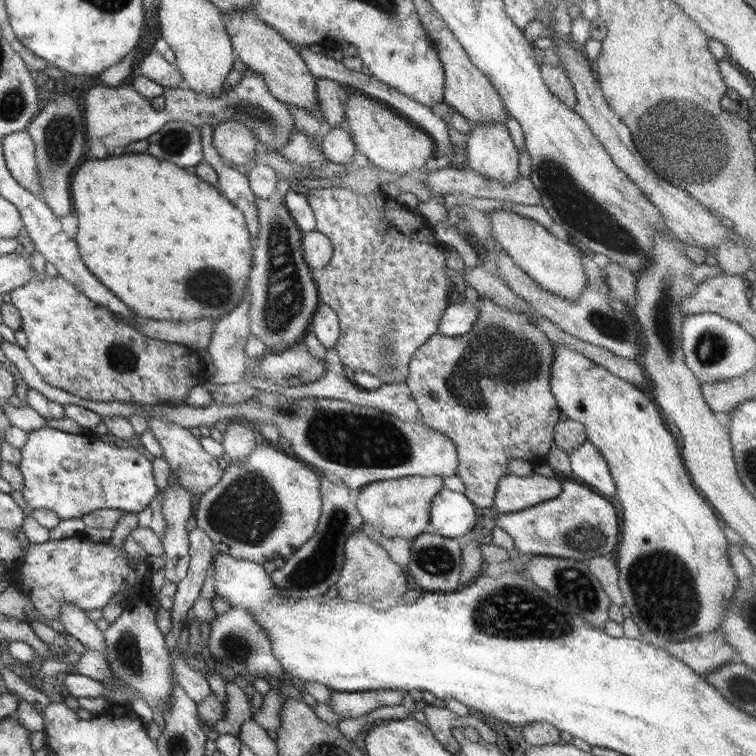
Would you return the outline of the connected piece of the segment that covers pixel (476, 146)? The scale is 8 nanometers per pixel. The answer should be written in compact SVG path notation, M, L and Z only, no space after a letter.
M486 123L472 127L465 144L468 166L478 175L506 185L516 181L520 175L518 147L514 145L504 123Z

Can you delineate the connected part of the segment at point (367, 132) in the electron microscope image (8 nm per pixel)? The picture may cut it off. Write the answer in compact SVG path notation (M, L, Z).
M348 95L344 127L350 131L357 149L370 159L376 169L384 168L404 175L424 168L428 159L435 156L435 144L430 136L366 95Z

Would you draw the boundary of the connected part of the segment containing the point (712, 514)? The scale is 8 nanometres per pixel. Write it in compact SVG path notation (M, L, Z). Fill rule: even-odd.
M553 344L554 360L551 367L551 384L550 388L554 398L556 399L558 408L561 410L563 418L575 420L584 424L586 427L587 440L590 441L608 463L612 478L616 484L616 499L622 504L622 512L624 512L624 530L622 532L622 542L617 545L616 552L613 555L617 561L619 568L619 586L622 591L625 606L630 610L630 614L634 622L640 627L642 632L641 640L644 643L650 643L657 647L664 647L666 642L684 642L706 632L716 631L718 626L722 624L722 618L726 614L726 604L728 600L732 600L734 592L736 592L736 584L740 583L739 578L734 572L734 567L730 564L728 551L726 551L728 540L724 535L723 523L720 521L718 514L712 506L705 500L703 495L694 486L689 472L686 470L683 458L681 457L681 448L678 446L676 439L670 433L670 430L664 426L664 421L660 417L658 408L650 401L650 398L644 394L641 389L626 382L605 370L602 366L588 360L584 354L570 350L566 346Z

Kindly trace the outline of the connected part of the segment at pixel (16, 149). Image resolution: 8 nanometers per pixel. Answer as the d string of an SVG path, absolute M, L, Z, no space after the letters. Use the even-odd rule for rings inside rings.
M25 129L4 136L2 144L3 155L12 177L33 195L42 196L35 144L28 131Z

